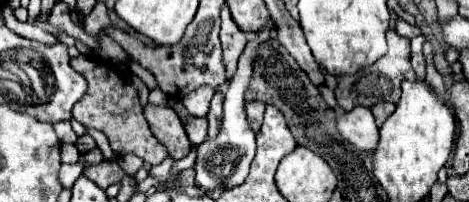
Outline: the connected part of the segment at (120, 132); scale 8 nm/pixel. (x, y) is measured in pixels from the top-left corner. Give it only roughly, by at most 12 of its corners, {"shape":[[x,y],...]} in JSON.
{"shape":[[78,55],[88,81],[72,107],[116,155],[168,157],[142,115],[138,91],[114,67]]}

